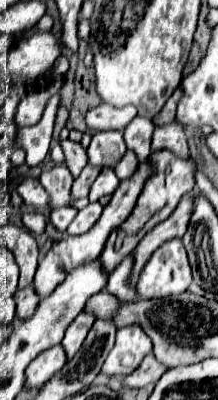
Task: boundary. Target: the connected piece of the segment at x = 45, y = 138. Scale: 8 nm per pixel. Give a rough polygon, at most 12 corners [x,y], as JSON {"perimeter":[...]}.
{"perimeter":[[58,99],[36,125],[18,129],[16,143],[30,167],[42,163],[52,137]]}

